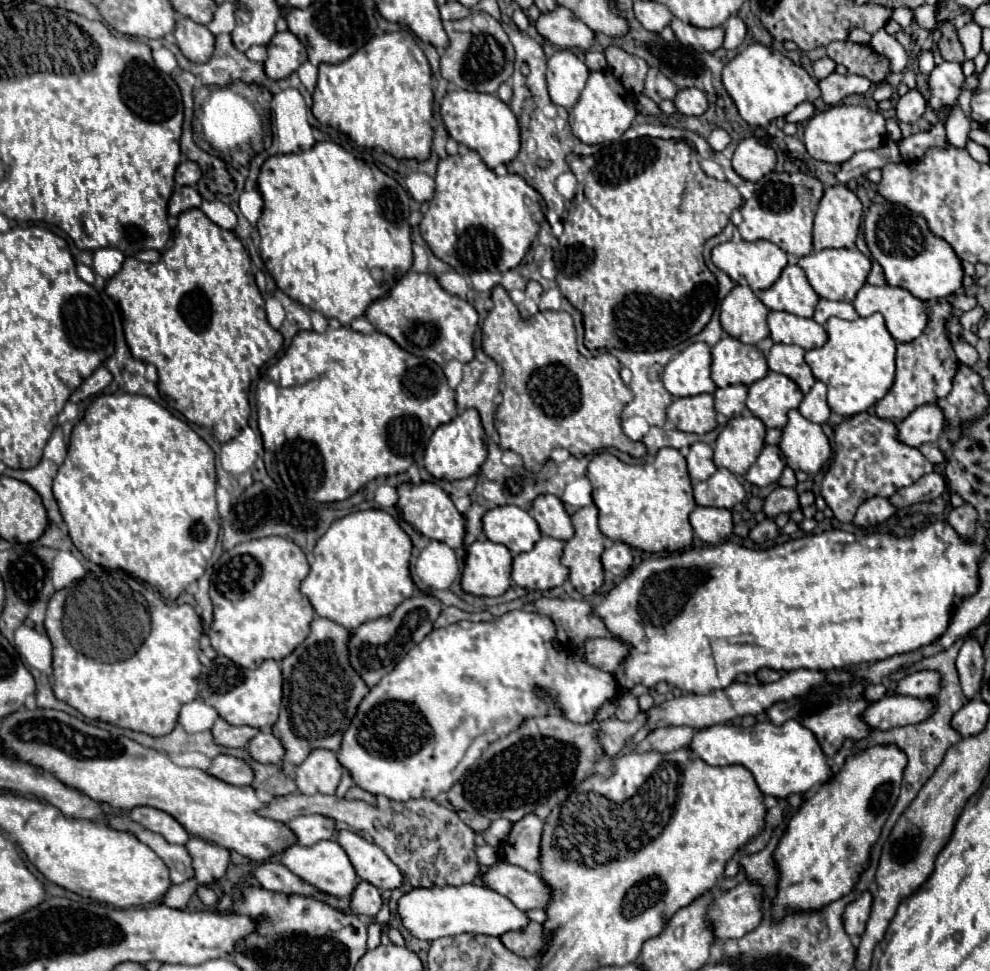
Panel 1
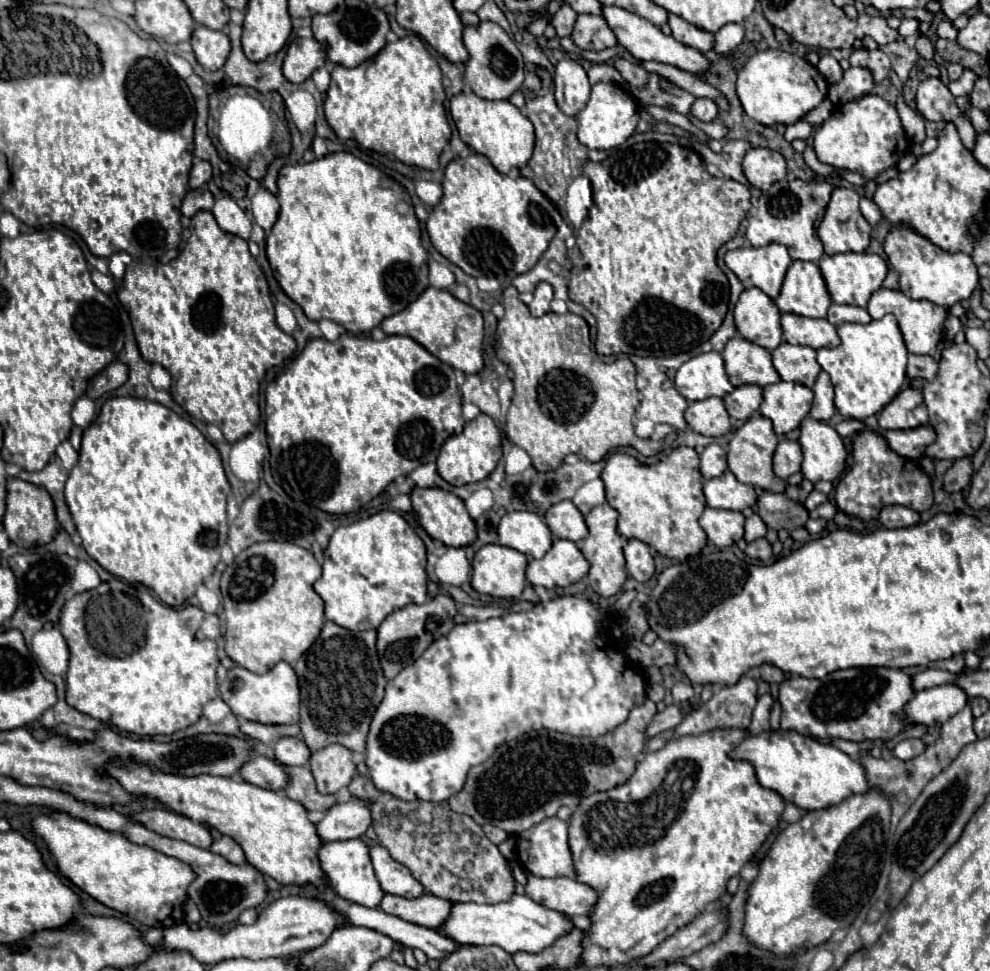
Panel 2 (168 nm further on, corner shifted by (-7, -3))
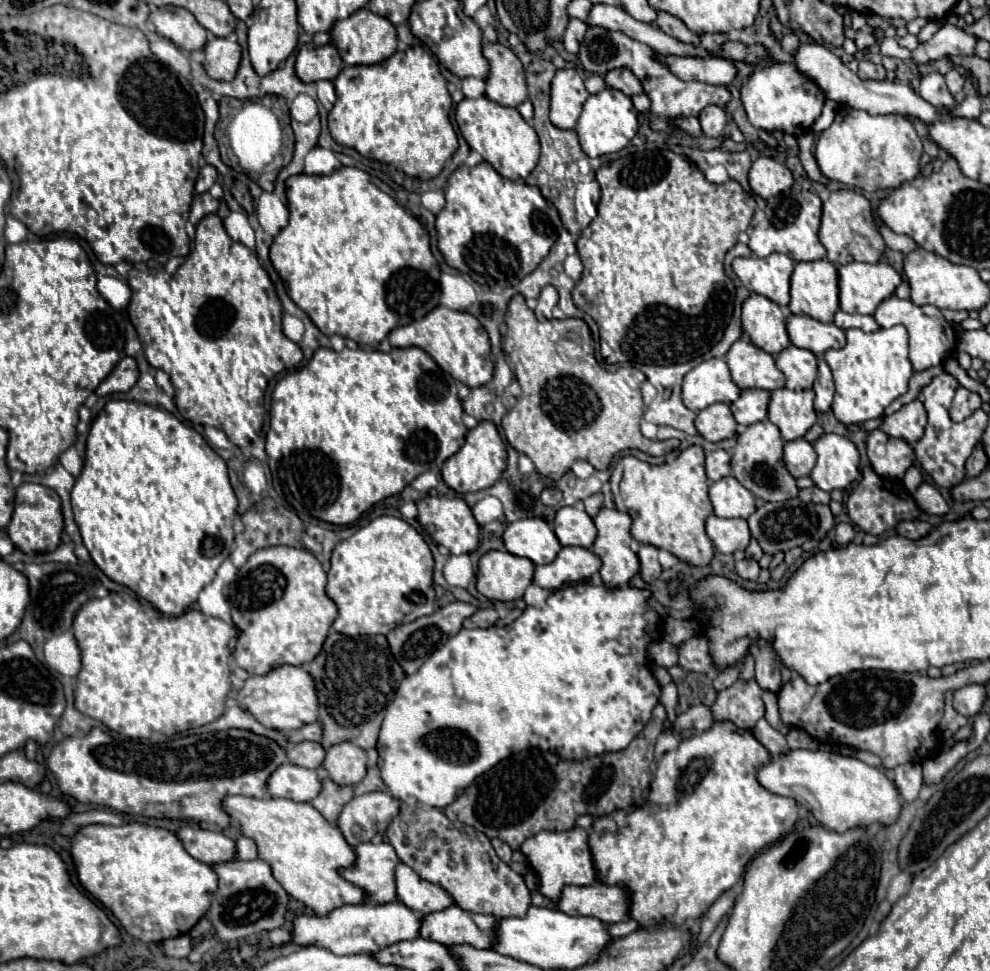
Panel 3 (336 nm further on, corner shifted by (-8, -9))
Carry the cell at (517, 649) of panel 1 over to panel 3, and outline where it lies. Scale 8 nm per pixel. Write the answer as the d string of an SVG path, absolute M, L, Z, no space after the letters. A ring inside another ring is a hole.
M579 583L567 589L553 591L547 599L547 605L543 609L537 607L527 607L519 619L515 619L507 627L487 627L487 629L461 629L455 637L451 637L441 649L437 649L423 665L417 669L417 673L407 675L401 685L397 687L397 693L393 697L393 703L389 705L389 713L385 713L379 741L377 741L377 751L379 751L379 771L381 779L387 785L387 791L397 797L399 801L407 805L423 803L429 807L447 807L451 805L467 785L475 781L481 773L489 771L493 765L497 765L501 759L509 757L511 753L517 753L527 747L539 747L547 751L559 753L563 759L571 761L581 761L587 757L603 755L609 751L621 751L625 749L631 739L643 729L643 725L649 721L653 707L657 705L661 687L651 675L651 667L645 659L645 649L647 645L659 637L657 627L661 617L653 611L647 609L645 601L651 597L649 591L645 589L635 589L629 585L617 587L607 591L605 587L595 587L591 583Z

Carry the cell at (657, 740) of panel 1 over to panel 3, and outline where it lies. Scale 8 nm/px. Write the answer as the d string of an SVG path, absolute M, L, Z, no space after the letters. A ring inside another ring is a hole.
M741 677L725 691L721 691L711 705L713 719L717 723L731 721L741 729L753 729L755 723L765 715L761 699L763 689L757 681L743 681Z

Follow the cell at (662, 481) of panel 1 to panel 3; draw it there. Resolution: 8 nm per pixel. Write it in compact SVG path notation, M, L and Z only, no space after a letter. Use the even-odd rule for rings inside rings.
M693 445L678 456L675 451L663 456L665 462L660 465L649 465L634 456L617 461L609 479L615 509L631 515L631 537L635 541L665 549L689 565L709 565L713 543L705 533L705 519L713 513L713 505L707 495L705 453Z

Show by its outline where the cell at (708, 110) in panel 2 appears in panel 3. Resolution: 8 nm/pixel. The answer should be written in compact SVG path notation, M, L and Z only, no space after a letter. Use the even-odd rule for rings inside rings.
M709 105L699 113L699 121L707 137L721 137L727 125L727 113L717 105Z

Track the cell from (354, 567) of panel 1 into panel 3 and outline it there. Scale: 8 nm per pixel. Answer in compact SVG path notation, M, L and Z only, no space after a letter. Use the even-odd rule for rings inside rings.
M377 517L335 545L327 597L339 609L333 629L343 635L387 635L397 625L433 613L433 555L423 537L399 517Z

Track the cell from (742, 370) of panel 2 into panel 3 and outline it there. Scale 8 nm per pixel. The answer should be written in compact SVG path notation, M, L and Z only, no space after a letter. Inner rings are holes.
M739 339L731 345L731 349L727 351L727 365L731 369L731 379L735 381L735 385L739 389L765 389L765 391L773 391L773 389L779 389L785 385L785 377L783 373L775 367L775 359L765 353L763 349L755 347L751 341L747 339Z

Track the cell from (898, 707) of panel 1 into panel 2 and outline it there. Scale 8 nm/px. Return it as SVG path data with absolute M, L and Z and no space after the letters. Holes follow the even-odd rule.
M940 685L918 691L906 705L906 721L910 725L942 725L952 715L960 713L968 705L968 695L956 685Z

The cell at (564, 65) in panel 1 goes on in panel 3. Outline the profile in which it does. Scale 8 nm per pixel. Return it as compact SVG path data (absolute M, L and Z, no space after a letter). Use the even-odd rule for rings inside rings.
M561 69L551 83L551 121L561 129L573 129L589 97L581 75L575 69Z

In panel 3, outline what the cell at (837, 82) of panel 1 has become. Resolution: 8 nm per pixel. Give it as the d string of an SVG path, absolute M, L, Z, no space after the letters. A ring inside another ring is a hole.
M861 61L857 75L861 79L867 79L867 81L883 81L885 79L885 69L883 69L883 65L875 65L871 61Z

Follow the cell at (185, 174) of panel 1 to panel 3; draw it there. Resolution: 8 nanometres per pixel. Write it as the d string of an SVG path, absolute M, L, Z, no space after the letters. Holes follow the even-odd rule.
M205 165L205 167L201 167L201 171L199 171L199 179L197 179L197 183L195 183L195 191L197 191L197 193L205 193L205 191L209 191L209 187L211 187L215 181L217 181L217 169L213 169L211 165Z

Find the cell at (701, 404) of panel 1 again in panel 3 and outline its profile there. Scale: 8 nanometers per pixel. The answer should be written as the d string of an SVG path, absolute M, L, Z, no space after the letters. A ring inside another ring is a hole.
M713 403L697 413L695 427L707 441L723 441L735 435L737 423L733 419L729 405Z

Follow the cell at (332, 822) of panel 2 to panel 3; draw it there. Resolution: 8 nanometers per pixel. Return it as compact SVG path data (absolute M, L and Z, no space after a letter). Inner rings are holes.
M365 793L353 797L337 817L337 827L351 847L369 841L373 835L383 833L389 821L397 815L399 801L389 793Z

